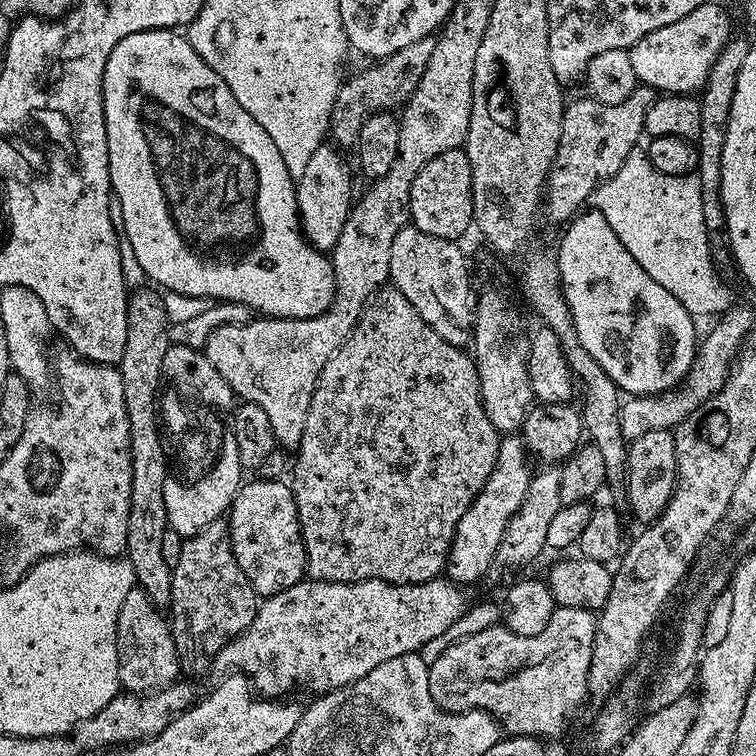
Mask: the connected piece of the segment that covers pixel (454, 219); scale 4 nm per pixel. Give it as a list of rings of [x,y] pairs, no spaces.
[[[463,147],[446,150],[438,154],[438,158],[430,158],[430,162],[418,170],[414,186],[410,186],[408,214],[411,227],[434,234],[434,238],[459,241],[460,235],[468,227],[473,227],[470,158],[464,153]]]

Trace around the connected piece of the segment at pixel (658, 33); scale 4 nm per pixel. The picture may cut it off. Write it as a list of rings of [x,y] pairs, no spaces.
[[[706,2],[698,10],[690,10],[686,18],[646,34],[628,53],[636,79],[643,87],[655,88],[660,94],[696,94],[703,88],[710,66],[714,66],[733,36],[731,18],[718,5]]]

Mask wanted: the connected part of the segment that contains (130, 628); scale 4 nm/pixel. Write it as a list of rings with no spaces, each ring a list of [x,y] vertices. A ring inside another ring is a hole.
[[[139,586],[132,588],[122,601],[122,610],[118,610],[116,627],[116,645],[118,646],[118,674],[120,687],[128,694],[147,694],[159,692],[177,683],[181,675],[180,659],[172,630],[165,613],[150,602],[150,598]]]

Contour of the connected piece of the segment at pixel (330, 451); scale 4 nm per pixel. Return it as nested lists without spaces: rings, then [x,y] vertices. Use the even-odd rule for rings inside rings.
[[[391,286],[381,288],[365,306],[346,342],[330,357],[326,366],[322,366],[322,374],[314,386],[314,398],[310,398],[310,410],[306,410],[306,430],[302,430],[302,442],[295,453],[296,465],[290,468],[290,487],[298,506],[300,533],[308,559],[307,575],[313,580],[329,580],[339,584],[353,584],[359,580],[421,584],[437,579],[445,571],[448,552],[452,549],[452,539],[462,514],[466,514],[482,486],[486,486],[486,478],[490,478],[494,470],[501,439],[501,433],[496,431],[490,418],[486,418],[486,410],[482,406],[475,359],[464,348],[454,346],[446,342],[446,338],[434,334],[434,330],[422,322],[422,314],[410,306],[406,294]]]

